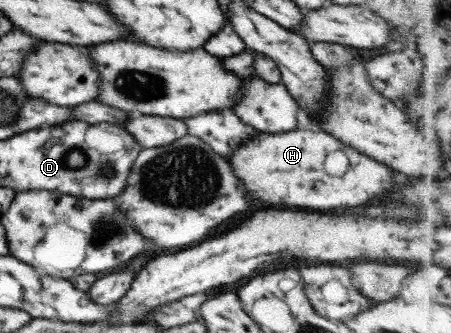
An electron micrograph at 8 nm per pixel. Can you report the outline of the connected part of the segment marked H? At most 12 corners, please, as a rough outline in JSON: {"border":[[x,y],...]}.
{"border":[[327,132],[259,134],[227,160],[251,196],[307,208],[359,206],[395,172]]}

